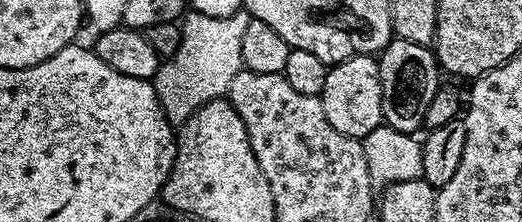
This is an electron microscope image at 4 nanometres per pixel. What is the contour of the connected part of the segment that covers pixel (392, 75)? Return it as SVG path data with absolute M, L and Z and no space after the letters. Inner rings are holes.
M393 38L379 53L378 63L382 82L383 123L396 131L419 133L419 128L425 127L424 119L430 110L430 101L442 83L442 69L435 51L427 44Z

